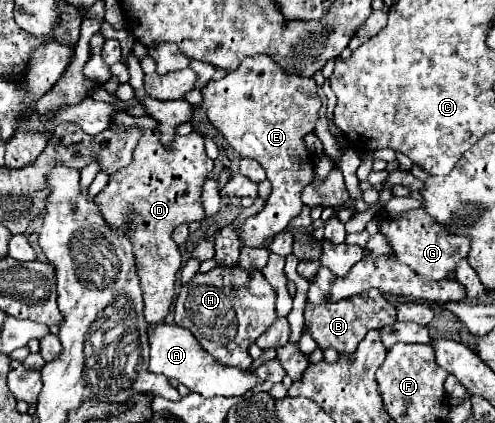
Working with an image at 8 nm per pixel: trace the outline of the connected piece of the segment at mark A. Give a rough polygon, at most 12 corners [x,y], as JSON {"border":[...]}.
{"border":[[149,324],[149,372],[205,398],[241,396],[251,372],[223,366],[177,324]]}

